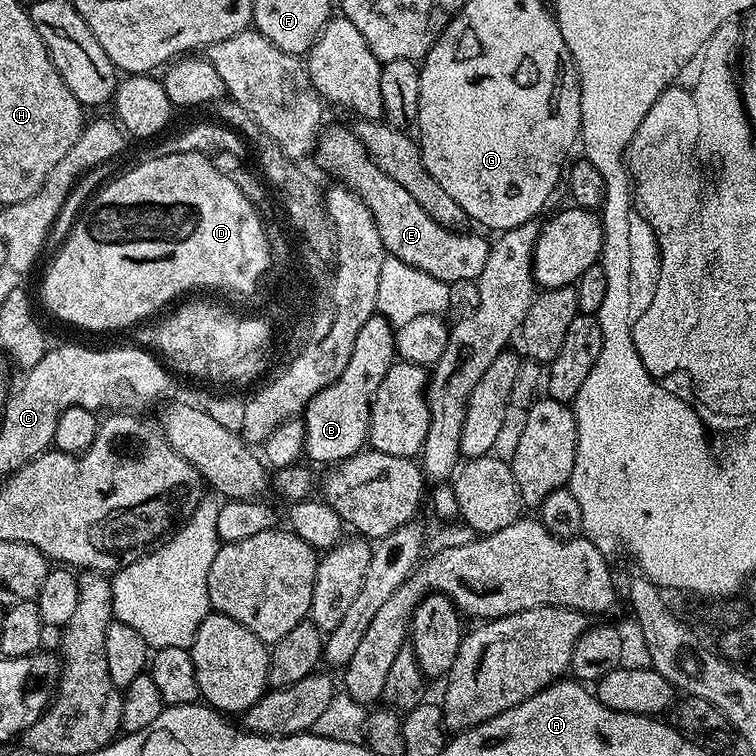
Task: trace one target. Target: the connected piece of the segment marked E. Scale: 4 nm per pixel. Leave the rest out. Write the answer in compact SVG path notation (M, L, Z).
M325 127L318 137L315 156L322 171L340 176L339 183L366 202L388 256L398 258L450 286L457 286L463 280L475 282L482 274L488 258L489 241L438 226L438 222L434 222L434 218L414 202L413 195L405 187L398 186L378 168L351 127Z

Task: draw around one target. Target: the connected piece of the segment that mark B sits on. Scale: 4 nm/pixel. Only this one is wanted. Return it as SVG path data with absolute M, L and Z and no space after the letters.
M373 314L366 326L358 330L358 338L354 338L354 350L350 354L350 362L346 362L346 370L342 370L326 390L319 392L302 413L304 451L309 461L335 466L368 444L372 399L378 394L382 378L386 378L396 359L394 325L386 317Z

